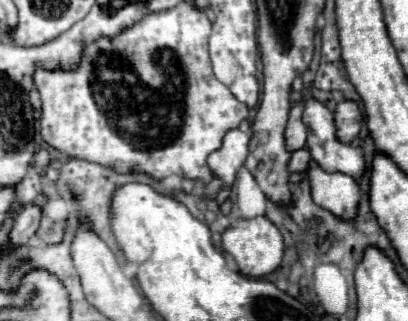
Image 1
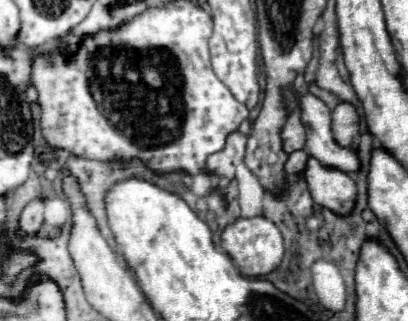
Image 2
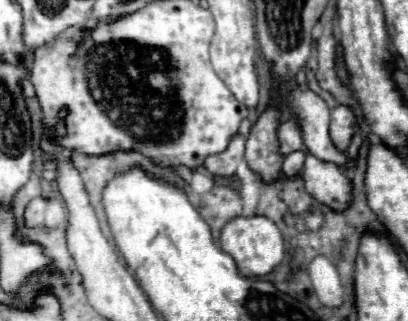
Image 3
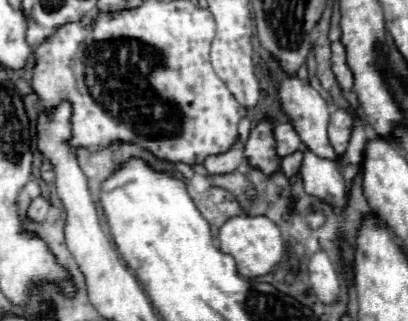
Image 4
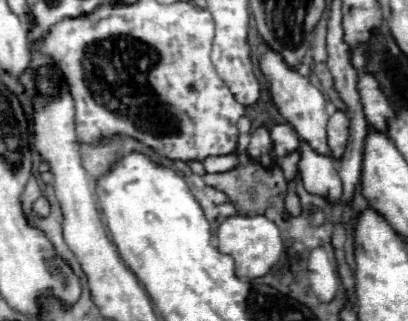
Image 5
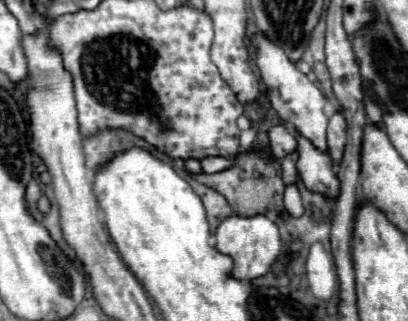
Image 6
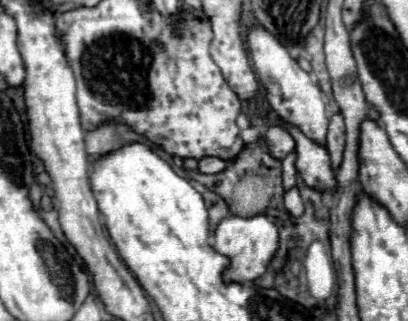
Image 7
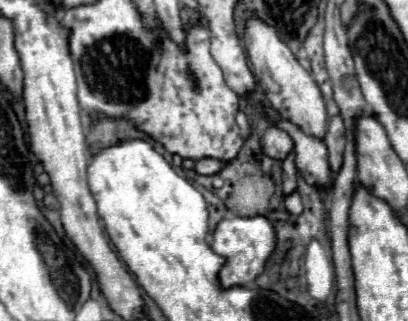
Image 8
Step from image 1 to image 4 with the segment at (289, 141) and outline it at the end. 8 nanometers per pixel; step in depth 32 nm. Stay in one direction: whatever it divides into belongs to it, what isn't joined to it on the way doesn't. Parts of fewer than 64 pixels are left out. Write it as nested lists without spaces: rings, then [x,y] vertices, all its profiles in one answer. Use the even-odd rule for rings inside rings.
[[[290,122],[276,124],[274,126],[274,138],[276,138],[276,154],[280,158],[284,158],[296,150],[302,150],[302,140],[298,138],[298,134]]]

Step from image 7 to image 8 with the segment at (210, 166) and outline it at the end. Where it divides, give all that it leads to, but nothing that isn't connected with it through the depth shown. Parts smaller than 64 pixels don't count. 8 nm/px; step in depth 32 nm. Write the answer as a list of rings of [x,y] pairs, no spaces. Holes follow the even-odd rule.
[[[202,158],[202,160],[198,160],[196,162],[196,166],[194,166],[194,170],[196,170],[196,174],[216,174],[216,172],[220,172],[222,170],[222,162],[218,162],[218,160],[212,160],[212,158]]]

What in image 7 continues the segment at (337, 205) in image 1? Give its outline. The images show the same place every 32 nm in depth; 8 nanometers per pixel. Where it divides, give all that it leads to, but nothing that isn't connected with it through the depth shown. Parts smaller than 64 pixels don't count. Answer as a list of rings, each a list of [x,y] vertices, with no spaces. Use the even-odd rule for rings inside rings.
[[[282,124],[296,142],[296,168],[304,182],[310,188],[316,188],[320,192],[330,192],[336,188],[334,170],[330,166],[328,150],[322,144],[316,144],[314,140],[308,140],[296,126]]]

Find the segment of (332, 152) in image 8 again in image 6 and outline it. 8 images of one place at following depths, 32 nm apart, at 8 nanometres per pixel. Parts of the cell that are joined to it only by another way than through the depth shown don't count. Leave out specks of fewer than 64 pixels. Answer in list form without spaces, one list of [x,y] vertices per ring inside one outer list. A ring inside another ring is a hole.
[[[336,112],[328,124],[328,154],[334,164],[342,160],[344,144],[346,144],[346,122],[344,122],[344,116]]]

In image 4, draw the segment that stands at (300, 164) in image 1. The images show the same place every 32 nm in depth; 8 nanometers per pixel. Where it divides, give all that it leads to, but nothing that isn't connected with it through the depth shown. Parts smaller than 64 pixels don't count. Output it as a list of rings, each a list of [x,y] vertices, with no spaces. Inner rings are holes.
[[[300,150],[290,154],[290,156],[286,156],[286,158],[282,158],[280,160],[280,168],[282,168],[284,176],[286,178],[294,178],[298,174],[298,170],[300,170],[300,162],[302,162],[302,152]]]

